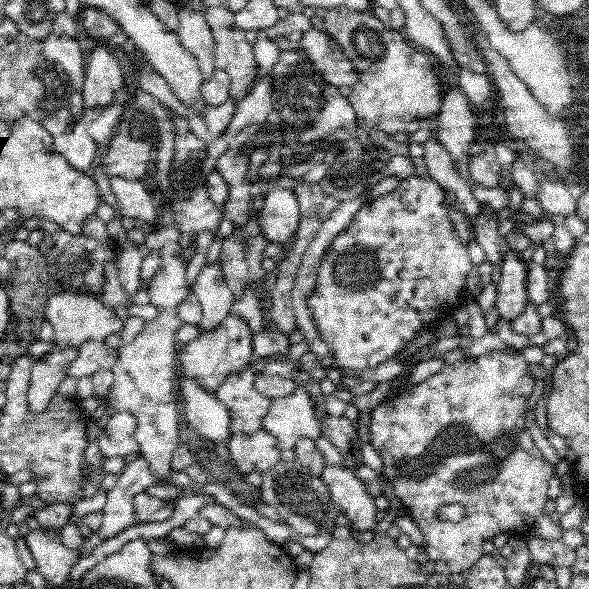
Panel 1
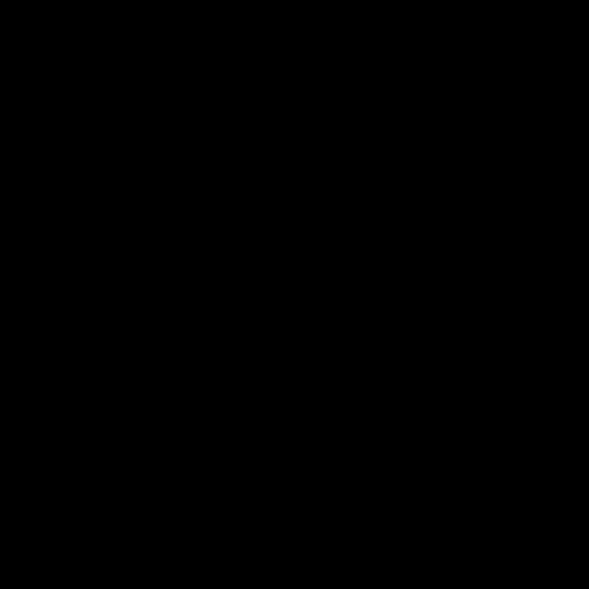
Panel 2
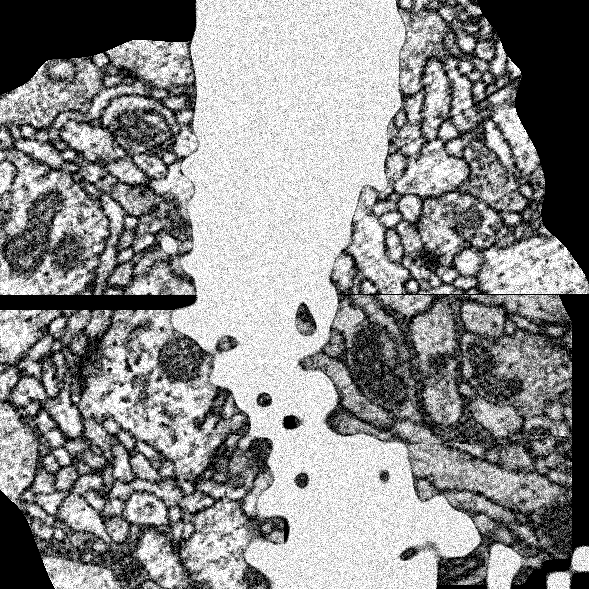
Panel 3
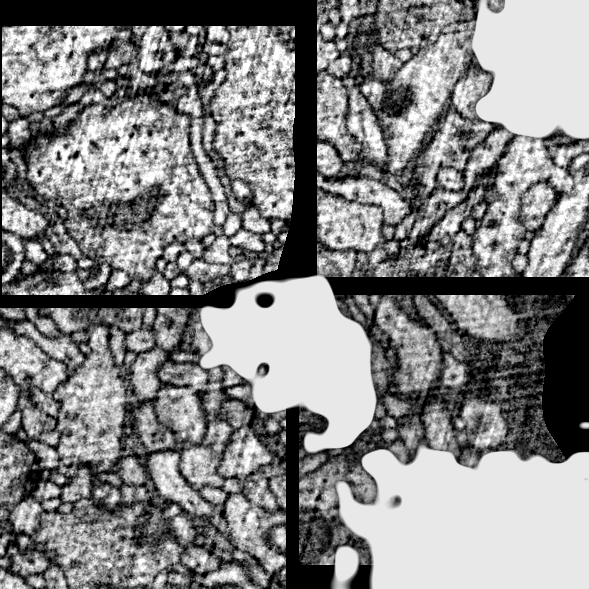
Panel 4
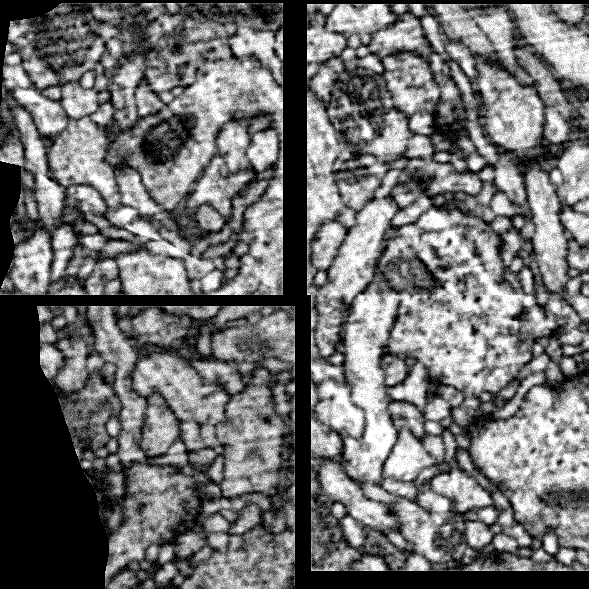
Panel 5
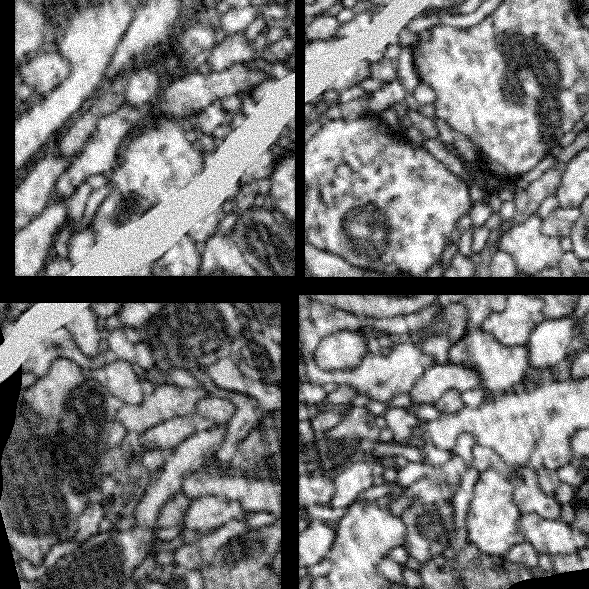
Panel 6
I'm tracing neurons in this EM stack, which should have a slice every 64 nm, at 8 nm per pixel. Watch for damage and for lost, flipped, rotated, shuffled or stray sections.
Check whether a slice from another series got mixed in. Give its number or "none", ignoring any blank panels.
none

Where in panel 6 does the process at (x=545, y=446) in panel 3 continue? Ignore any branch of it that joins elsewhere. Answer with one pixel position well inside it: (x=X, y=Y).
(x=189, y=555)

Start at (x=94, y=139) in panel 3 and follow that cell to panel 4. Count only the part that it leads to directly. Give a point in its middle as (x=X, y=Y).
(x=9, y=214)

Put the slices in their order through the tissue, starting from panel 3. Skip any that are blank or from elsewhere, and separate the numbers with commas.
3, 1, 6, 4, 5

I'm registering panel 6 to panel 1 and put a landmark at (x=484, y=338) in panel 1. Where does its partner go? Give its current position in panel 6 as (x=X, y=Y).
(x=402, y=86)

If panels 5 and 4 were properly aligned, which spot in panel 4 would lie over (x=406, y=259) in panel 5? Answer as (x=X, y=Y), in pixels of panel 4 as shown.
(x=306, y=507)

